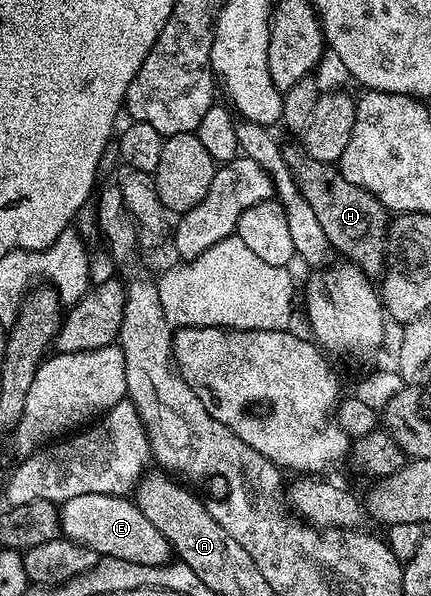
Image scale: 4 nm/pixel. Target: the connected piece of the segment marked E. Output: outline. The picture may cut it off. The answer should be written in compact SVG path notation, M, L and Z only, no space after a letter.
M78 494L78 498L63 501L59 510L61 533L94 550L101 558L122 558L122 562L138 562L138 566L162 566L173 559L172 543L125 496Z

